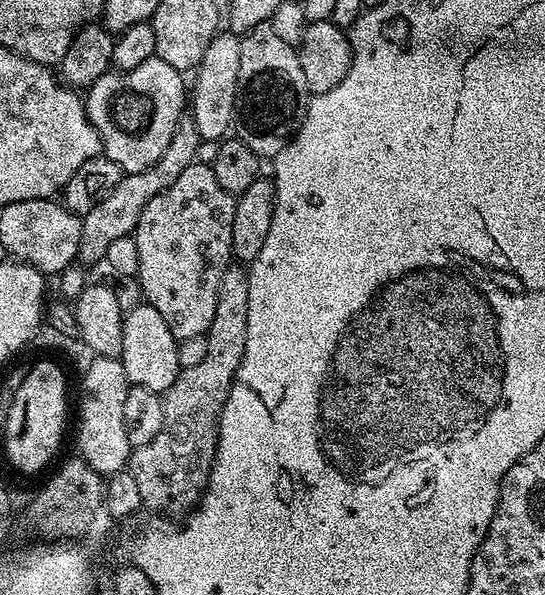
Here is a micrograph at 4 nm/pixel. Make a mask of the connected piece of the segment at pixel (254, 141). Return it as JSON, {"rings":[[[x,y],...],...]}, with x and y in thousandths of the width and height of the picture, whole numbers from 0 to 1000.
{"rings":[[[499,40],[468,45],[442,62],[439,139],[431,160],[431,229],[481,267],[499,267],[530,245],[550,217],[571,158],[539,77],[505,59]]]}

